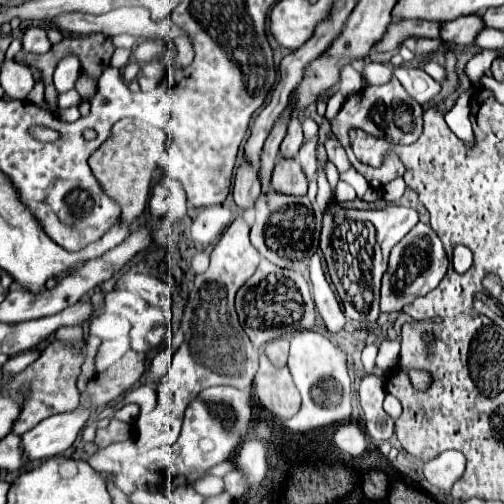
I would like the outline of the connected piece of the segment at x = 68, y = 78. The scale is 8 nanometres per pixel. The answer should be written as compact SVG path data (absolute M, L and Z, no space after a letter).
M67 55L67 59L61 59L55 69L55 87L59 93L65 93L75 87L75 81L81 73L81 63L77 55Z

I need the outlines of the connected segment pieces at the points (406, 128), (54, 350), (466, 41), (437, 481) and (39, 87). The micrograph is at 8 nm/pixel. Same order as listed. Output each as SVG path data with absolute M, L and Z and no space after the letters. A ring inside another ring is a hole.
M391 79L385 85L371 85L371 87L361 89L357 95L351 95L345 101L345 105L341 107L341 111L337 113L337 117L331 121L331 127L333 127L333 133L335 133L337 141L343 145L345 151L349 151L347 131L351 127L359 127L359 129L371 133L371 119L377 119L377 121L385 119L385 137L389 141L395 141L395 143L401 143L401 145L409 145L409 143L417 141L421 131L423 131L421 115L423 115L423 107L405 93L403 85L397 79ZM383 105L391 107L389 111L385 111L385 117L383 117L383 111L381 111Z
M53 341L49 343L41 357L29 365L23 373L19 373L11 387L17 389L19 383L31 383L31 395L23 405L23 411L19 415L19 419L13 425L13 433L23 435L25 431L29 431L31 427L35 427L37 423L41 423L43 419L55 415L55 413L63 413L63 411L71 411L79 405L79 391L75 387L75 379L81 373L83 361L87 357L87 343L85 341L73 341L73 343L63 343L63 341Z
M465 15L455 21L443 23L441 39L455 45L471 45L483 29L485 29L485 23L481 23L479 15Z
M445 451L439 457L431 459L423 467L425 479L439 491L449 493L453 483L463 475L465 471L465 455L459 451Z
M39 81L39 83L35 83L35 87L31 89L31 93L29 93L29 97L27 97L27 101L29 103L33 103L33 105L37 105L37 107L43 107L45 105L45 101L43 101L43 89L45 89L45 85Z

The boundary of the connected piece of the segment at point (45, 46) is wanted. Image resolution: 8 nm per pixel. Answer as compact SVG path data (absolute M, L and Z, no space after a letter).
M29 26L22 38L22 49L25 53L45 53L49 51L51 41L47 39L47 31L40 26Z

